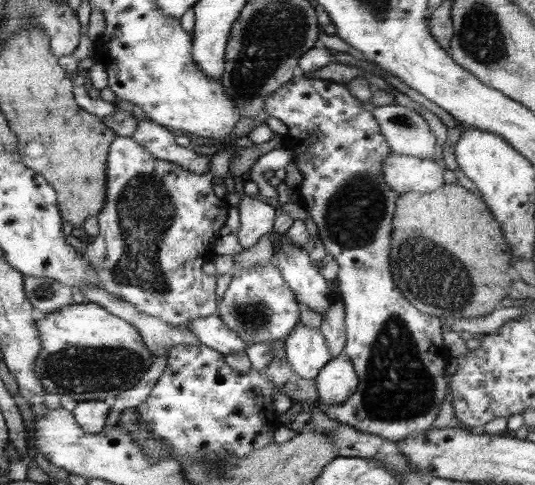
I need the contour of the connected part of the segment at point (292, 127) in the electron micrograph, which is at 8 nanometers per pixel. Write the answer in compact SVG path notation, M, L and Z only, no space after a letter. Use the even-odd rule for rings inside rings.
M298 72L295 77L292 77L287 83L284 83L275 93L268 95L268 97L264 99L262 112L263 114L280 119L287 126L285 147L291 150L291 153L295 155L295 165L297 165L297 169L302 173L302 182L299 188L296 189L299 197L301 197L299 204L310 213L315 225L317 225L319 237L325 247L328 259L334 259L339 264L339 271L335 280L338 283L338 289L340 289L339 298L345 306L346 341L344 355L348 357L349 361L353 362L355 373L359 375L359 384L357 385L357 390L349 397L348 401L339 403L339 405L331 408L325 408L325 414L327 414L329 418L347 424L361 433L379 435L379 437L383 439L398 441L431 428L433 422L438 417L442 403L445 401L445 393L447 393L448 389L448 382L446 381L447 365L455 357L445 348L442 337L442 319L421 313L412 303L409 303L409 301L405 299L405 296L393 281L390 268L392 219L395 215L396 201L400 193L391 189L385 181L383 164L385 158L392 151L385 137L382 135L376 117L370 111L364 109L361 106L362 103L363 102L357 99L357 97L351 95L351 91L345 83L342 84L321 78L307 78L303 76L302 73Z

